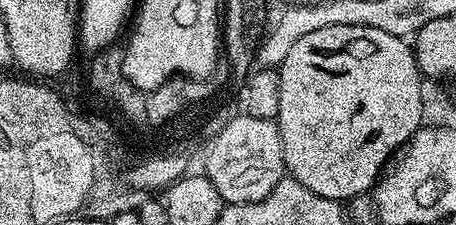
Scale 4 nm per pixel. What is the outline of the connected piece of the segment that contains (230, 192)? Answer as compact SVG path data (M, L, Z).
M239 114L209 141L204 174L220 190L226 204L260 202L287 175L284 146L277 123L264 118Z

